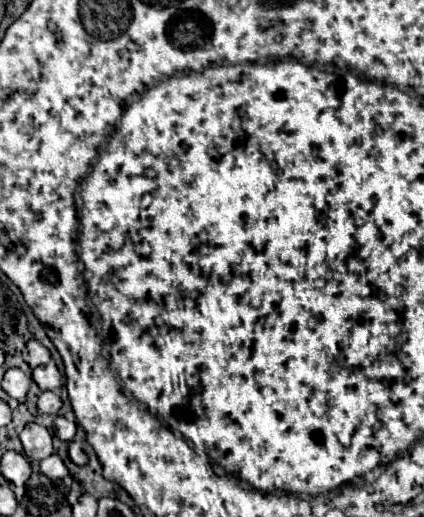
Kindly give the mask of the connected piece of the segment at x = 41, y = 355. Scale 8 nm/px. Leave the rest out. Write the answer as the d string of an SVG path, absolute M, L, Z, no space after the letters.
M30 340L26 344L26 348L22 350L22 356L24 356L24 362L30 366L30 368L36 368L36 366L42 366L42 364L48 364L50 362L50 352L48 348L44 348L38 340Z

